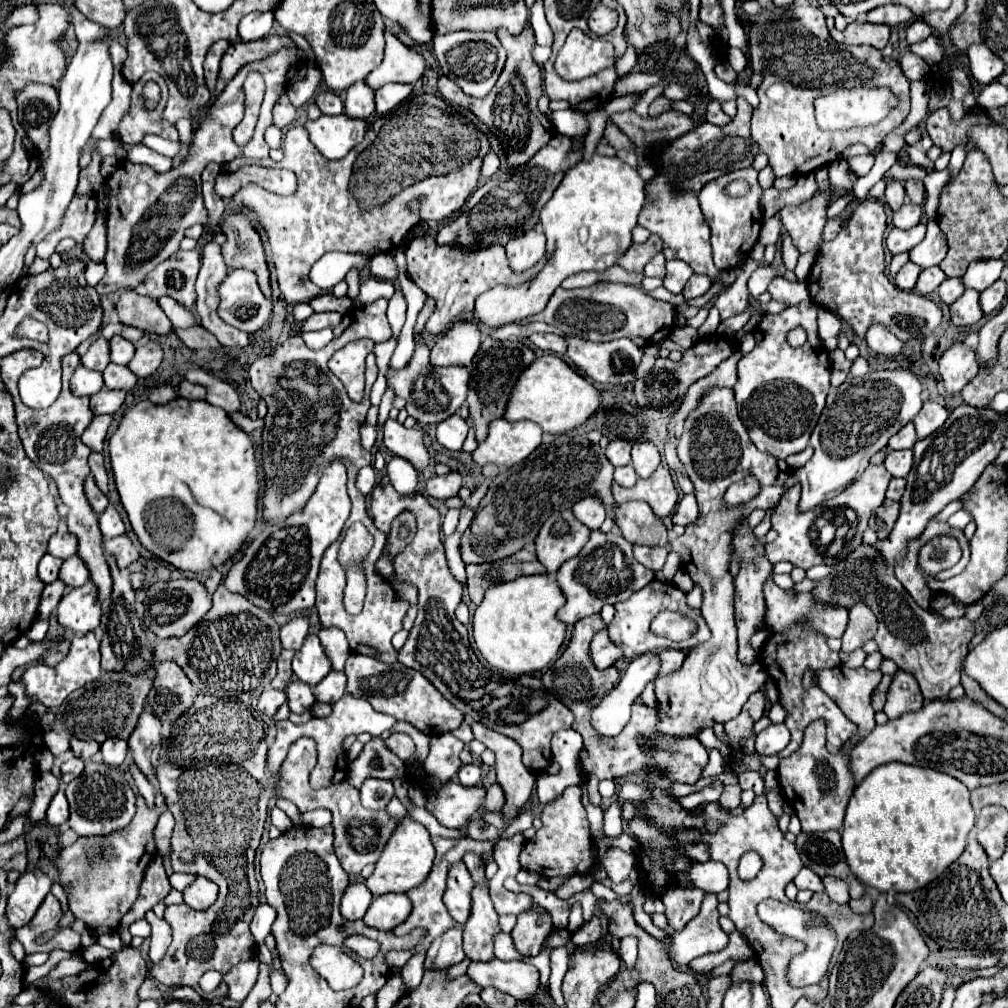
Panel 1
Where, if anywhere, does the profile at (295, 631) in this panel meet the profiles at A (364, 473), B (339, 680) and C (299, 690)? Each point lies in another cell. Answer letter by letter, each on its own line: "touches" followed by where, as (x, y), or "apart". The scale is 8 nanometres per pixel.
A: apart
B: apart
C: apart

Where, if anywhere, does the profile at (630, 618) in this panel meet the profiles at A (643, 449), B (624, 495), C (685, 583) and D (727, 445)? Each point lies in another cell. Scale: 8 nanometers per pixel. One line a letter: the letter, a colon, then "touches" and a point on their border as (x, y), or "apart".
A: apart
B: apart
C: touches (678, 588)
D: touches (708, 628)

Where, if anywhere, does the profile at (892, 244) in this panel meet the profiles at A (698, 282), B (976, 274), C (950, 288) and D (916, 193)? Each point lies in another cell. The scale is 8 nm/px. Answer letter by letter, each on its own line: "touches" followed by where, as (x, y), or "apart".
A: apart
B: apart
C: apart
D: apart

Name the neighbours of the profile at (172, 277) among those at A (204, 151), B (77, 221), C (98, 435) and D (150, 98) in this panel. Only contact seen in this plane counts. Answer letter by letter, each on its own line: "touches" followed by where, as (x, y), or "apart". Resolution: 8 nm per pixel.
A: touches (155, 267)
B: apart
C: apart
D: apart

